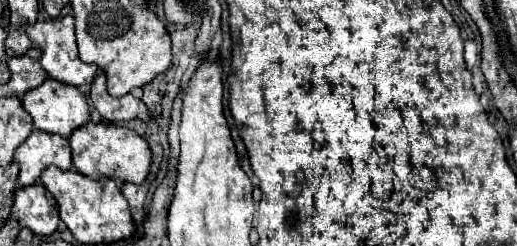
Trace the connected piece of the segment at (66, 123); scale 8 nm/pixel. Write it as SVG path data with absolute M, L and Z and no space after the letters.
M47 78L41 86L27 92L23 96L23 106L31 114L37 130L43 130L43 132L49 132L49 134L59 134L59 136L65 136L65 138L69 138L75 128L79 128L79 126L83 126L91 120L87 98L79 92L79 88L67 86L67 84L53 80L53 78Z

